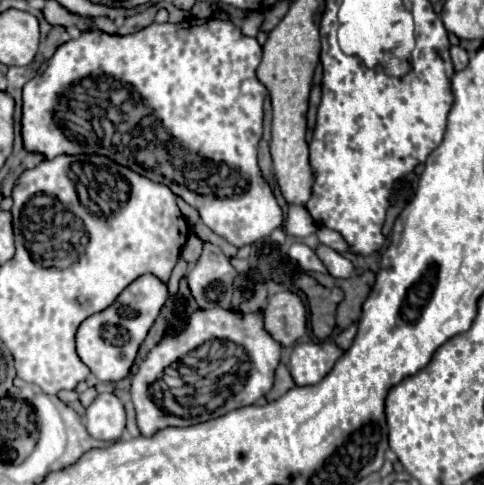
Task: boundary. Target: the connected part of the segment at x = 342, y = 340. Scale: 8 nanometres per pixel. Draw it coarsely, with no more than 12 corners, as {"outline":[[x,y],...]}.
{"outline":[[358,324],[348,326],[336,338],[342,350],[352,346]]}

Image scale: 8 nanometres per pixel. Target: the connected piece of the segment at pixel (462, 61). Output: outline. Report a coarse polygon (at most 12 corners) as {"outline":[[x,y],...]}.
{"outline":[[460,46],[450,48],[456,70],[468,64],[468,52]]}

